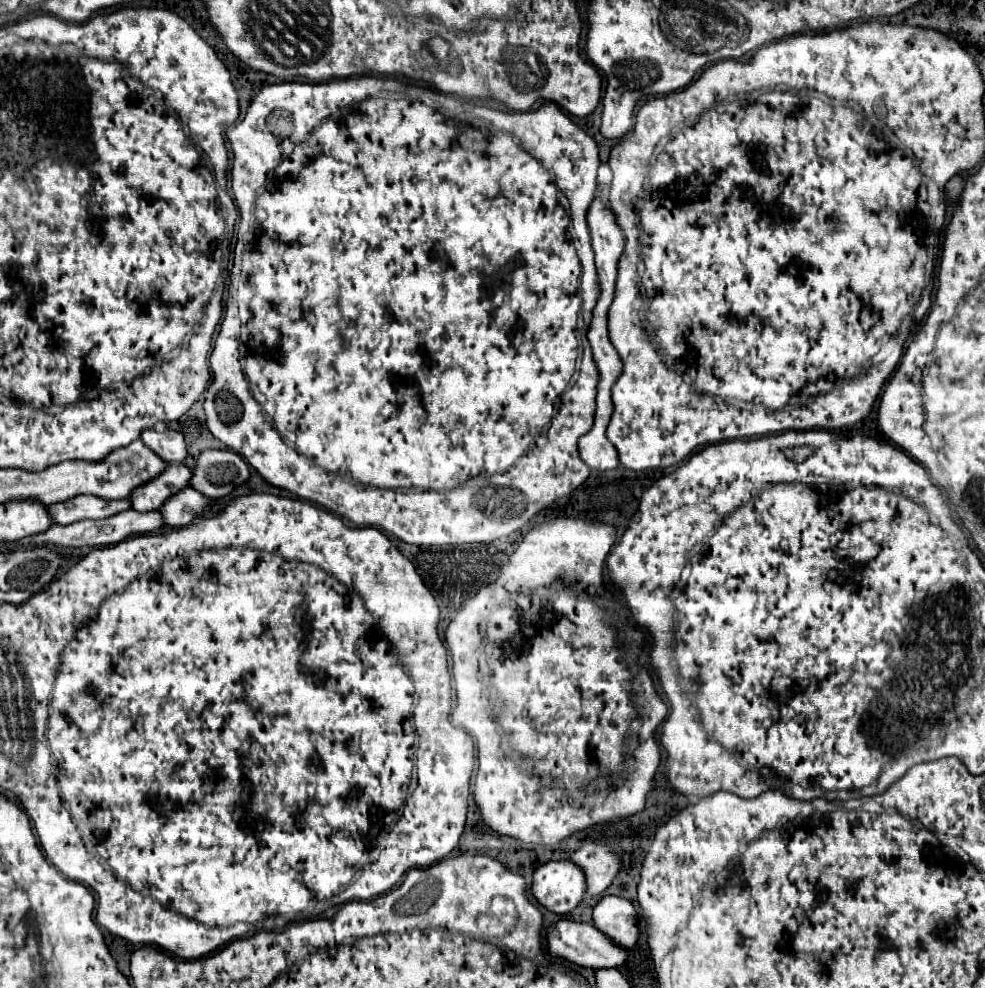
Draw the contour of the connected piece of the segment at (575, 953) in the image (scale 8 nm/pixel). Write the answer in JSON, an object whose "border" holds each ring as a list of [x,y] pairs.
{"border":[[[567,918],[557,920],[549,928],[549,932],[547,932],[547,954],[553,958],[561,958],[561,960],[585,966],[585,968],[599,968],[599,966],[617,968],[627,960],[627,950],[613,946],[613,942],[609,942],[609,938],[605,938],[605,934],[601,934],[593,924],[581,924],[581,922],[567,920]]]}

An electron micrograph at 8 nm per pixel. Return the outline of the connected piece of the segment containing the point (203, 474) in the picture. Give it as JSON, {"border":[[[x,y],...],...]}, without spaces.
{"border":[[[205,450],[199,454],[199,458],[195,460],[195,466],[191,470],[193,470],[193,476],[189,480],[189,486],[207,498],[223,498],[237,484],[243,484],[249,478],[249,466],[241,460],[239,454],[235,454],[231,450]]]}

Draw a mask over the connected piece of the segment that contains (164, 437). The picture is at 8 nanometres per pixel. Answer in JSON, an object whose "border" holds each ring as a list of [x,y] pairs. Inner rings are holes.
{"border":[[[143,430],[141,440],[149,446],[163,462],[183,462],[187,458],[187,444],[183,436],[175,430]]]}

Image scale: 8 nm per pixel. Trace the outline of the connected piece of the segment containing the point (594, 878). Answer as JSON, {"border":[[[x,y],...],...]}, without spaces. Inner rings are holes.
{"border":[[[583,842],[583,846],[569,856],[587,880],[587,894],[599,896],[607,890],[621,868],[621,858],[613,854],[605,842]]]}

